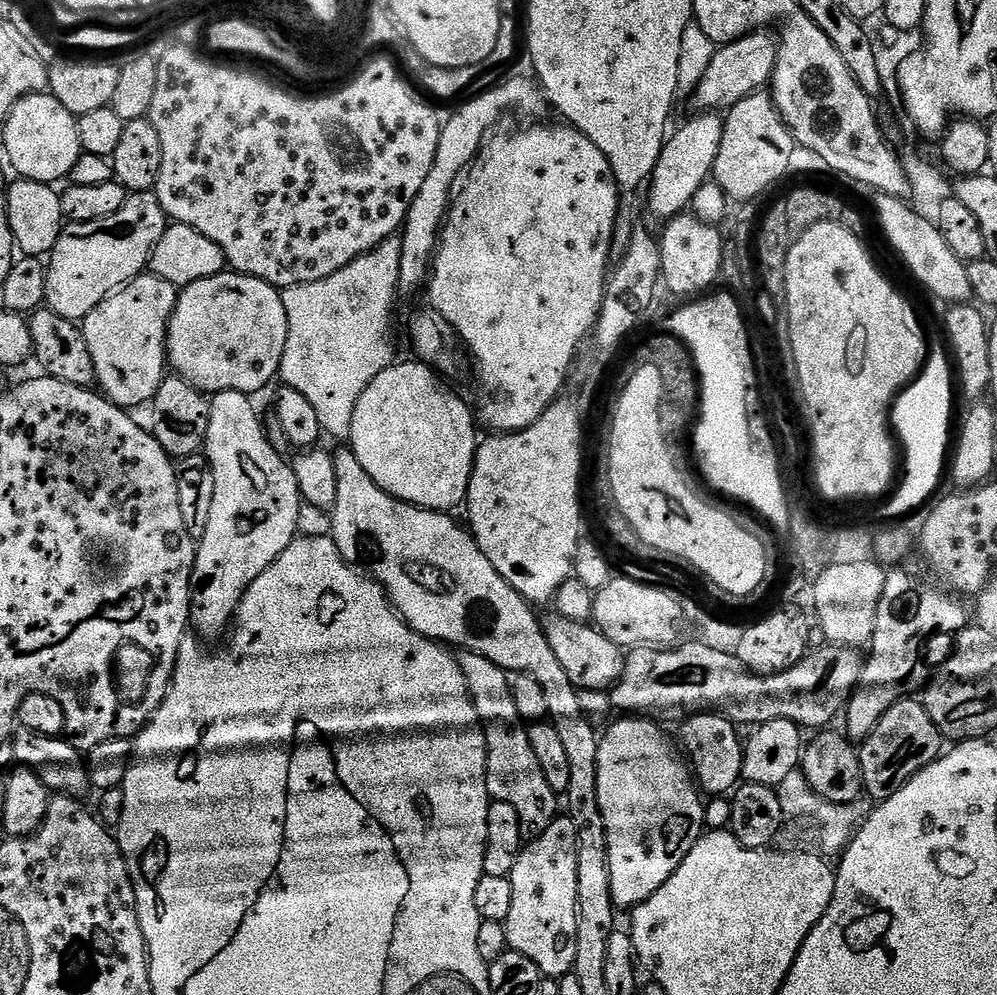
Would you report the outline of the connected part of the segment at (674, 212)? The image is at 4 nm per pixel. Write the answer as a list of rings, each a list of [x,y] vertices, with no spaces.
[[[704,110],[693,120],[688,120],[680,129],[673,131],[665,139],[664,149],[658,158],[658,166],[654,166],[652,178],[650,181],[650,204],[658,215],[663,218],[671,218],[687,213],[692,206],[692,199],[698,193],[698,190],[704,183],[710,180],[712,176],[712,167],[716,165],[718,150],[722,146],[722,132],[724,130],[724,116],[717,114],[712,110]]]

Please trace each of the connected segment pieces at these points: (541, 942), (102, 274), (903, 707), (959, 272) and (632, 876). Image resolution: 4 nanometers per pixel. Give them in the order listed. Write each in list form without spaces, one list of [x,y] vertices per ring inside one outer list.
[[[567,814],[557,815],[556,820],[550,822],[542,834],[538,834],[538,838],[525,843],[510,879],[514,886],[514,906],[506,925],[509,949],[518,954],[526,954],[526,958],[538,966],[541,977],[559,978],[569,975],[576,967],[578,950],[578,830]]]
[[[155,191],[133,192],[127,197],[118,210],[118,214],[110,214],[110,218],[102,218],[98,222],[86,222],[85,224],[69,223],[60,233],[58,242],[52,247],[46,263],[46,298],[44,304],[51,312],[73,322],[82,322],[111,292],[141,275],[149,267],[152,259],[152,251],[162,238],[162,234],[169,226],[168,215],[162,210]]]
[[[905,698],[898,701],[874,726],[874,730],[859,745],[860,769],[864,779],[863,791],[867,793],[872,800],[879,802],[888,800],[914,774],[918,774],[926,766],[930,766],[942,755],[942,737],[938,726],[930,718],[928,711],[924,709],[923,703],[916,698]]]
[[[877,195],[876,216],[880,219],[880,228],[888,239],[888,244],[904,259],[906,267],[912,271],[912,276],[932,296],[945,300],[945,305],[967,304],[973,299],[970,290],[970,274],[968,264],[950,250],[946,238],[937,230],[934,224],[922,218],[915,212],[911,203],[905,202],[899,196]]]
[[[620,718],[617,724],[612,724],[608,728],[608,733],[600,736],[600,749],[598,750],[598,806],[602,810],[602,818],[606,826],[606,846],[608,847],[608,865],[610,866],[610,894],[612,895],[612,903],[620,910],[631,910],[638,907],[642,902],[646,902],[646,898],[650,898],[650,894],[654,894],[669,880],[678,870],[678,866],[682,866],[682,862],[686,858],[686,854],[690,854],[690,850],[700,841],[700,837],[706,831],[704,823],[705,801],[700,801],[702,797],[701,789],[698,787],[697,781],[688,773],[686,765],[680,761],[678,753],[672,749],[672,744],[666,737],[660,733],[661,725],[659,723],[651,724],[648,718]]]

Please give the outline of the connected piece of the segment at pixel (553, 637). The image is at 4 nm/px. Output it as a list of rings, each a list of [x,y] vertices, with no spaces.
[[[555,614],[549,616],[549,620],[543,621],[543,626],[546,638],[550,642],[550,650],[558,654],[558,662],[566,669],[570,682],[574,682],[577,690],[603,692],[617,684],[624,669],[625,649],[610,642],[610,638],[603,636],[599,628],[591,623],[574,622],[570,618],[562,618]]]

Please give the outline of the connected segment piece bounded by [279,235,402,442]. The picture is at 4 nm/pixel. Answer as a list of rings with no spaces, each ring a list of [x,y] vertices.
[[[399,235],[383,240],[374,250],[359,256],[350,266],[322,278],[322,282],[310,282],[302,286],[283,289],[282,295],[288,315],[288,337],[286,350],[282,354],[279,379],[283,387],[298,390],[298,394],[310,401],[318,413],[318,422],[322,422],[325,433],[336,442],[348,442],[352,438],[354,410],[358,398],[393,362],[392,356],[392,303],[400,288],[400,259],[402,242]]]

